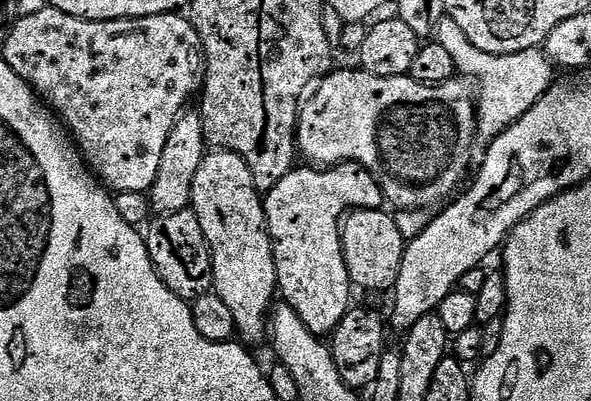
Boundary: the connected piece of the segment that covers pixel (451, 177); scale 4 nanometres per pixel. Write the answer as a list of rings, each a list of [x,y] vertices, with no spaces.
[[[363,68],[356,70],[333,69],[332,73],[319,79],[318,85],[311,91],[310,97],[303,103],[300,112],[300,121],[296,131],[296,141],[301,155],[309,158],[309,163],[320,168],[331,168],[340,165],[341,162],[356,162],[374,175],[379,176],[380,185],[384,187],[384,196],[389,203],[393,202],[396,208],[401,211],[427,211],[428,206],[436,206],[439,202],[447,203],[452,193],[460,186],[460,181],[468,174],[468,169],[472,166],[472,149],[478,141],[477,131],[477,99],[474,97],[474,90],[469,83],[464,80],[453,80],[444,82],[441,86],[427,86],[411,76],[402,78],[383,78],[377,74],[370,74]]]

